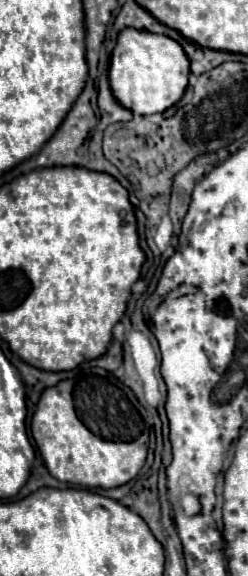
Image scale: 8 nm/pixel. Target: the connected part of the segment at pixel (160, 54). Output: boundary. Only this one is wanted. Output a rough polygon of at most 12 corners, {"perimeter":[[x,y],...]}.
{"perimeter":[[119,34],[109,84],[133,114],[167,110],[187,88],[177,40]]}

